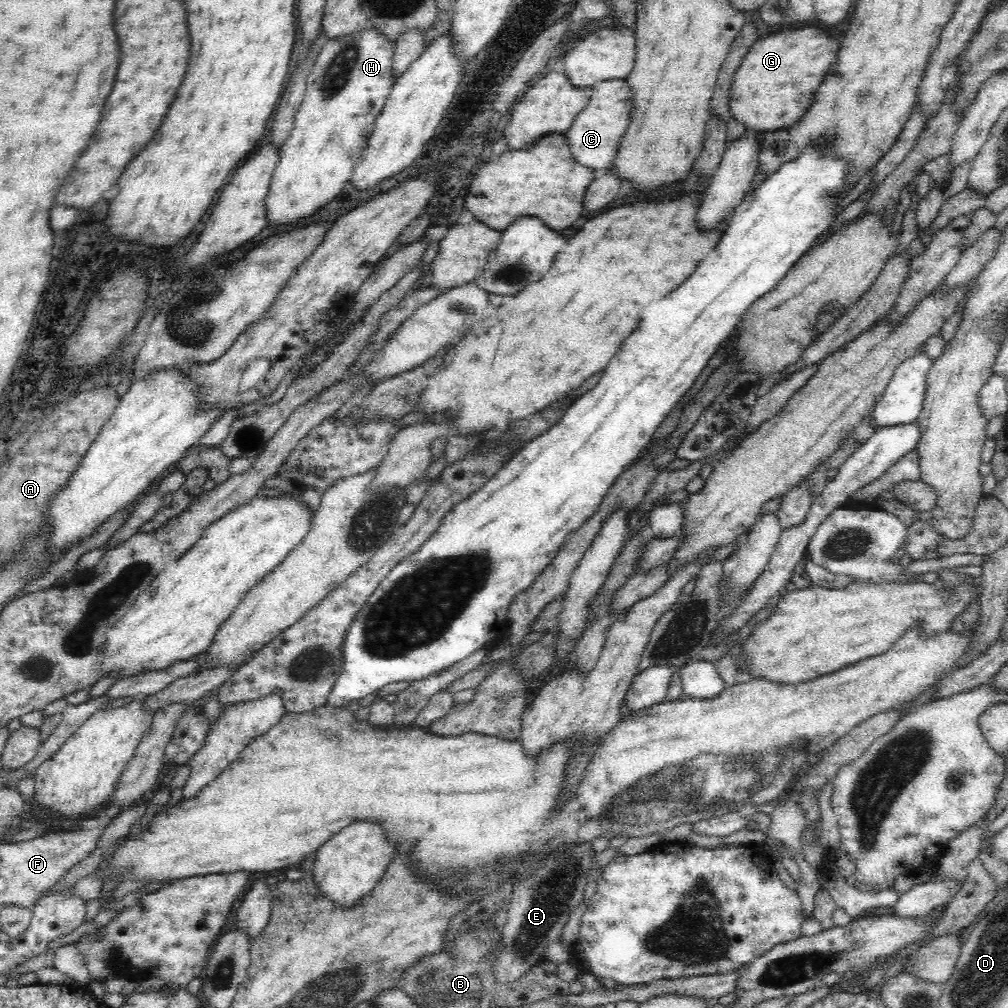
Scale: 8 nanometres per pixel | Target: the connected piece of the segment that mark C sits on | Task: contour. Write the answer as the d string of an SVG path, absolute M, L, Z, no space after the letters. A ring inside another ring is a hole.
M622 79L598 81L590 89L592 94L588 104L574 118L565 136L578 164L588 166L592 170L600 170L608 168L612 164L612 158L616 158L620 138L628 128L628 110L632 110L632 91L628 88L628 83Z

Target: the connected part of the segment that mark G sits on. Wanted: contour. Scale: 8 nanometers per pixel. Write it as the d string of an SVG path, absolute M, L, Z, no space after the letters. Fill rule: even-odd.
M816 28L786 30L760 38L733 75L729 95L731 116L756 134L794 126L808 110L824 70L836 62L836 50L840 50L840 42Z

